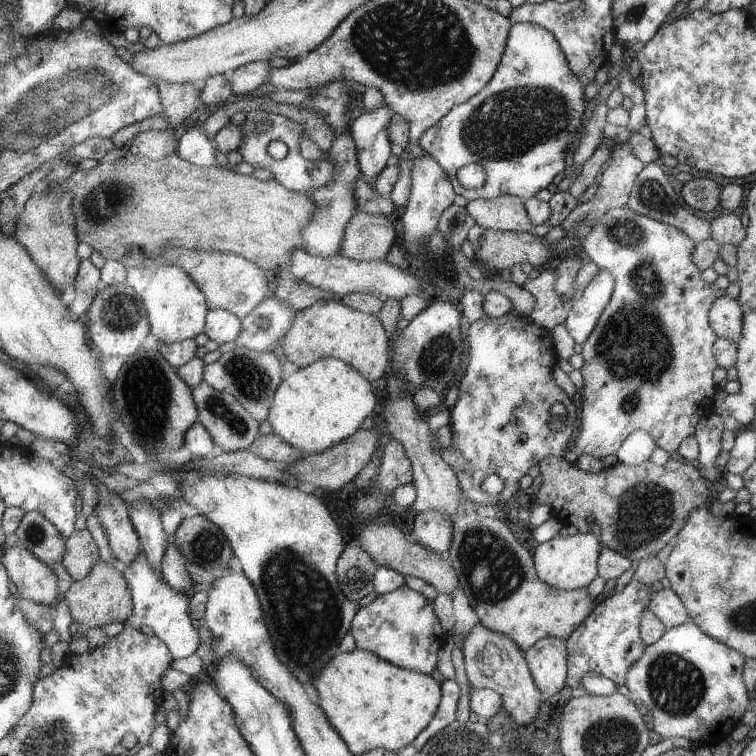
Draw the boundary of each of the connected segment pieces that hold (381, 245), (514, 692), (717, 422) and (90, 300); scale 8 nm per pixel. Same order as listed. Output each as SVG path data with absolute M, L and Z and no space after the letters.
M355 214L347 225L341 255L359 262L387 260L387 254L399 242L391 221L385 215Z
M478 622L465 639L462 652L469 685L473 689L493 689L499 692L504 708L516 724L529 726L539 718L541 704L545 701L542 690L539 690L527 659L513 638Z
M714 412L707 418L701 418L694 434L699 441L700 453L698 460L701 468L708 474L709 480L720 476L721 468L719 468L716 460L719 454L724 451L722 438L725 431L723 415L716 415Z
M85 259L82 260L77 280L67 286L62 297L73 314L85 319L103 288L101 269Z

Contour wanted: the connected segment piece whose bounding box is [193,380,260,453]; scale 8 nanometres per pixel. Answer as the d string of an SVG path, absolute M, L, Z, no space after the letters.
M205 380L193 392L198 406L198 420L223 451L230 453L249 449L260 437L258 420L231 393L217 390Z

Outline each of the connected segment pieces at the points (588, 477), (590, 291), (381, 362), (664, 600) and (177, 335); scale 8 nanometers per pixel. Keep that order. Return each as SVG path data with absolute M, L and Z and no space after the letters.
M553 455L545 457L538 465L541 476L534 505L548 505L551 508L551 516L559 522L564 525L573 524L581 533L593 530L601 538L603 546L638 562L657 556L683 530L691 513L703 507L709 500L708 480L703 478L701 468L695 468L687 460L677 460L675 456L671 456L660 466L653 463L653 460L637 466L618 462L598 473L581 470L576 464L567 462L565 457Z
M602 268L598 277L576 298L564 326L577 343L583 344L594 333L615 287L614 274Z
M349 293L341 300L317 301L313 306L297 312L294 325L287 333L286 341L282 344L284 354L293 368L305 368L321 357L333 357L344 360L348 365L354 366L362 375L371 382L387 377L387 368L393 361L392 336L387 336L377 312L383 308L384 298L375 293Z
M671 587L663 588L654 594L650 609L669 629L681 626L691 620L685 603Z
M171 265L160 266L156 271L130 268L127 284L143 297L152 326L151 333L161 342L195 340L201 332L205 333L206 320L211 308L206 294L186 270Z

